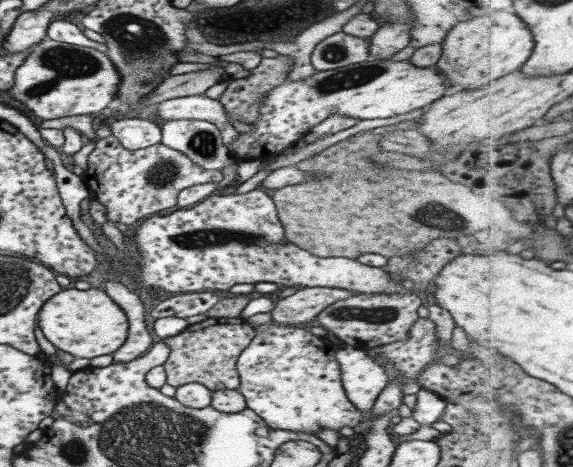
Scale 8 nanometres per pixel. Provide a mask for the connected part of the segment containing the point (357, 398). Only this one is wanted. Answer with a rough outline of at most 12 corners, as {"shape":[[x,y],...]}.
{"shape":[[340,346],[347,397],[369,414],[389,374],[367,351]]}

